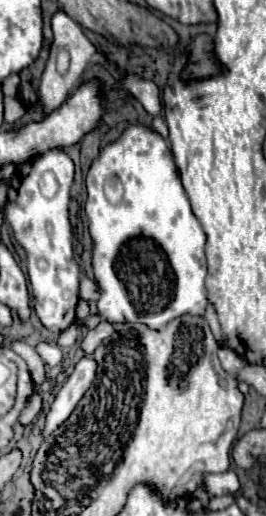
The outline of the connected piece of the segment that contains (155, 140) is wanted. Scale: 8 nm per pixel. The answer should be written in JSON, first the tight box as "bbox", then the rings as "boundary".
{"bbox":[86,125,207,329],"boundary":[[[132,125],[128,127],[122,137],[110,145],[106,145],[100,155],[92,161],[92,167],[86,175],[86,189],[88,189],[88,197],[86,197],[86,217],[88,217],[88,231],[92,237],[92,271],[98,283],[98,315],[104,321],[110,323],[142,323],[150,329],[164,329],[172,319],[182,317],[182,315],[198,315],[202,317],[206,311],[206,289],[204,289],[204,277],[207,275],[206,255],[204,255],[204,243],[206,243],[206,235],[202,225],[198,223],[198,219],[194,217],[192,209],[190,209],[190,201],[184,193],[184,187],[180,183],[180,177],[176,173],[176,165],[172,159],[172,153],[168,149],[168,143],[164,141],[164,137],[160,137],[158,133],[154,133],[148,127],[142,125]]]}

